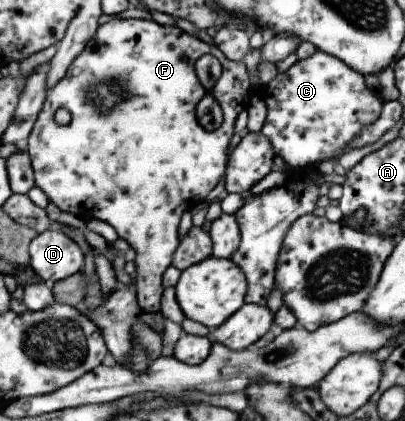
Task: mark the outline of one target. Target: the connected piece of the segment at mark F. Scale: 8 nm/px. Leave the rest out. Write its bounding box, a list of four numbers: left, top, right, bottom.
[24,19,253,312]

